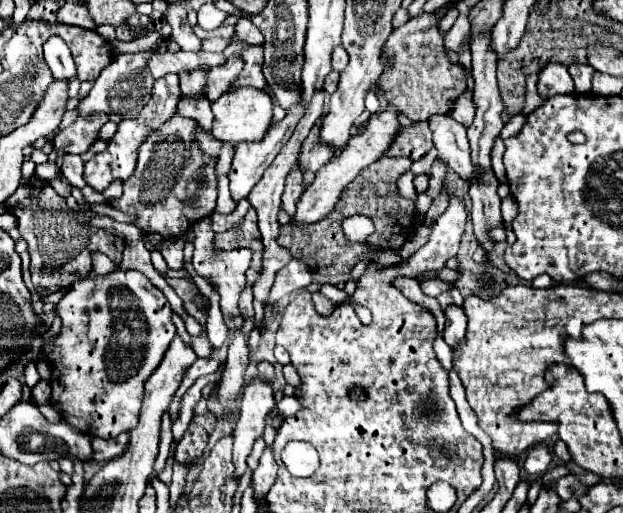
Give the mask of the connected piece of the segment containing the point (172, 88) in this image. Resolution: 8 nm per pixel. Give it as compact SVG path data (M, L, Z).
M164 76L160 80L154 82L152 88L152 98L150 102L142 108L142 112L132 118L132 120L122 120L118 124L118 132L114 134L114 138L110 138L108 148L102 154L96 154L90 162L86 162L84 166L84 182L94 190L94 192L104 192L114 180L124 182L136 166L136 158L138 158L138 146L154 132L158 130L164 122L168 122L174 114L176 114L176 104L180 100L180 86L178 86L178 76Z

